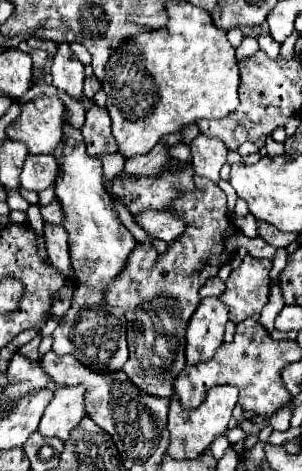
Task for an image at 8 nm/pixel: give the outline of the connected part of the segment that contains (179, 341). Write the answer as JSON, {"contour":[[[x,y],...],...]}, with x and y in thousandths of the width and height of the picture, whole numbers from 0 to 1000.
{"contour":[[[642,374],[642,395],[649,395],[642,408],[603,408],[596,420],[583,420],[570,429],[576,437],[556,442],[563,450],[603,459],[603,467],[616,476],[609,497],[589,510],[563,514],[556,531],[543,539],[530,539],[503,518],[483,518],[483,514],[450,518],[450,527],[430,535],[404,577],[344,616],[351,645],[404,654],[417,667],[417,679],[424,679],[430,760],[411,773],[411,790],[470,832],[510,837],[510,841],[570,841],[576,837],[576,807],[616,777],[616,752],[609,752],[616,692],[623,692],[629,671],[642,667],[642,658],[662,645],[656,616],[669,611],[669,603],[682,594],[709,590],[722,582],[722,573],[742,561],[755,561],[795,527],[815,527],[821,539],[841,548],[901,548],[914,535],[914,527],[881,518],[868,505],[821,505],[801,497],[801,488],[748,454],[748,412],[722,399],[722,391],[695,386],[689,378]]]}

